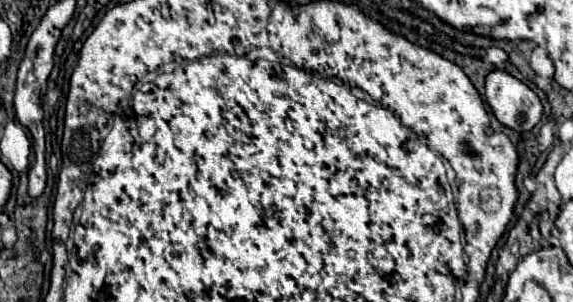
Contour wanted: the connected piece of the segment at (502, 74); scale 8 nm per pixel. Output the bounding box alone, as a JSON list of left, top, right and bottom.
[486,69,544,133]

